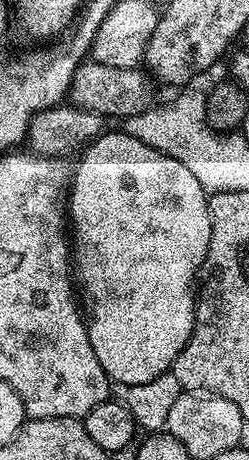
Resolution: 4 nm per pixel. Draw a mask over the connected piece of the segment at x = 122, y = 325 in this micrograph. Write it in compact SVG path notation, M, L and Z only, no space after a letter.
M125 130L103 131L97 139L85 145L82 154L78 169L75 167L72 172L72 183L68 193L68 220L72 225L72 260L76 265L76 280L80 285L80 304L84 309L92 350L96 350L96 358L100 358L100 366L104 366L107 376L115 385L152 382L156 377L163 376L173 369L174 360L184 350L194 329L196 281L199 279L200 269L205 265L206 251L212 234L208 193L200 186L200 182L196 182L192 170L188 170L184 162L176 162L176 158L165 156L160 150L140 142Z

